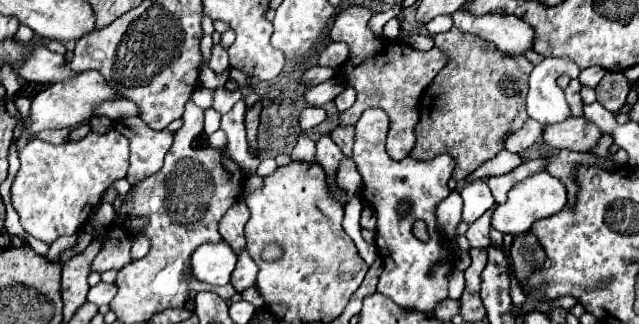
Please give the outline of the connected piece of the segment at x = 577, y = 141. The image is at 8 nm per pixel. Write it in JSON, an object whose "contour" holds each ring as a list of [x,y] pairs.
{"contour":[[[568,117],[562,123],[546,125],[542,139],[556,149],[590,151],[600,139],[600,131],[586,117]]]}

